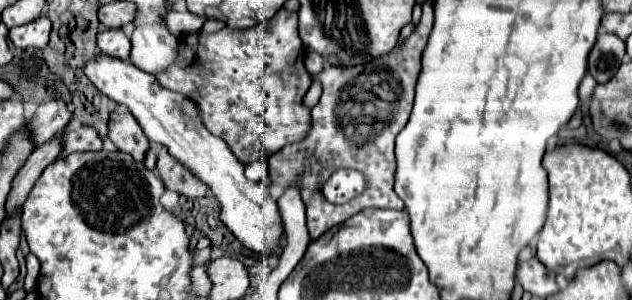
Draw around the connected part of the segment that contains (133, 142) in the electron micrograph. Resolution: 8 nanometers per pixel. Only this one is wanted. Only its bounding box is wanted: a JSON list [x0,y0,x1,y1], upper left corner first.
[108,108,150,160]

